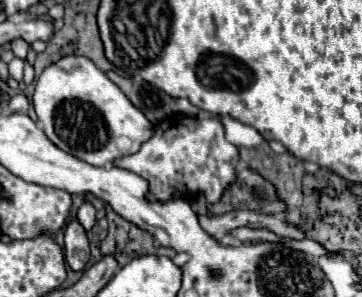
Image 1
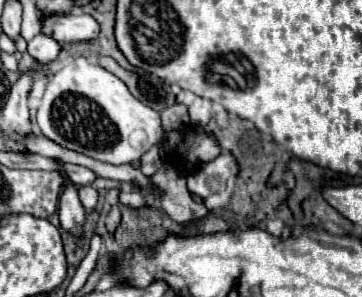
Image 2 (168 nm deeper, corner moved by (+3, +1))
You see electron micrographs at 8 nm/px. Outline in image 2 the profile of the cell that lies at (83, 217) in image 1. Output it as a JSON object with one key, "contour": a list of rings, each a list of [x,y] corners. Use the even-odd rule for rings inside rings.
{"contour":[[[83,186],[83,188],[79,188],[79,198],[81,198],[83,208],[87,212],[91,212],[95,208],[95,204],[97,204],[97,190],[91,188],[91,186]]]}

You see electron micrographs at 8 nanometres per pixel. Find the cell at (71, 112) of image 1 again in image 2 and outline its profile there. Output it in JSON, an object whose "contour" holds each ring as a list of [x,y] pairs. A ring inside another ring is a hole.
{"contour":[[[73,58],[67,66],[63,66],[47,84],[41,106],[37,110],[37,124],[41,132],[53,142],[81,152],[89,158],[109,162],[109,164],[131,164],[137,162],[151,146],[161,142],[161,114],[129,92],[125,82],[121,82],[115,74],[107,72],[97,64],[89,64],[85,58]]]}

